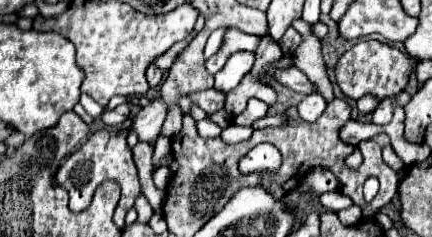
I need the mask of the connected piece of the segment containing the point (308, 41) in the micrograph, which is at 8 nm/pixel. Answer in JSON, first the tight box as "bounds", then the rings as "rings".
{"bounds":[293,18,333,102],"rings":[[[301,18],[293,22],[293,28],[301,34],[301,44],[297,47],[293,54],[293,63],[301,72],[305,72],[305,76],[309,78],[309,82],[313,84],[315,92],[319,96],[325,98],[325,102],[333,100],[333,88],[331,82],[327,78],[327,68],[323,64],[323,56],[321,56],[321,42],[317,40],[317,36],[311,32],[311,24],[303,22]]]}

